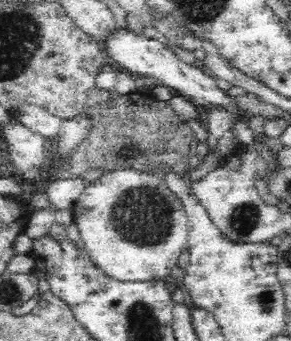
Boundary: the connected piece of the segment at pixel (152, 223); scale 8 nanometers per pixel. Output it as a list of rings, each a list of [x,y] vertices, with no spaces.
[[[120,168],[114,171],[104,173],[93,182],[90,182],[84,191],[77,197],[76,203],[73,207],[73,223],[77,225],[81,239],[86,244],[86,250],[92,263],[96,266],[96,269],[100,270],[100,273],[104,274],[106,279],[114,279],[116,282],[126,283],[130,282],[144,282],[144,281],[165,281],[169,282],[173,279],[173,275],[176,272],[176,265],[178,263],[178,257],[182,253],[182,249],[188,247],[187,239],[189,238],[189,225],[188,218],[183,203],[180,198],[165,185],[164,180],[160,178],[160,175],[152,172],[138,171],[136,169]]]

